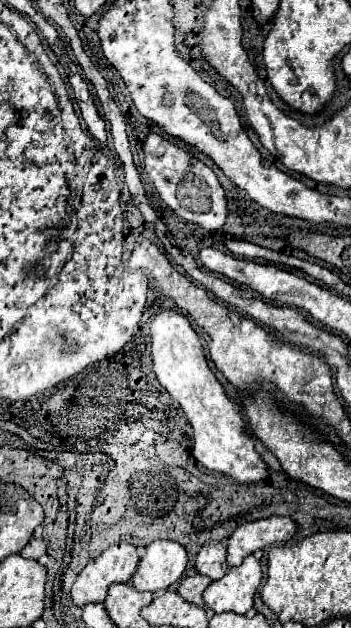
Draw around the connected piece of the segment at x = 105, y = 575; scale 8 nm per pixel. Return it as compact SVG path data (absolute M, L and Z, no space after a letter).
M121 542L109 546L95 560L91 560L77 576L71 588L71 600L75 606L85 606L89 602L103 602L107 588L113 582L131 582L137 566L139 554L133 544Z

